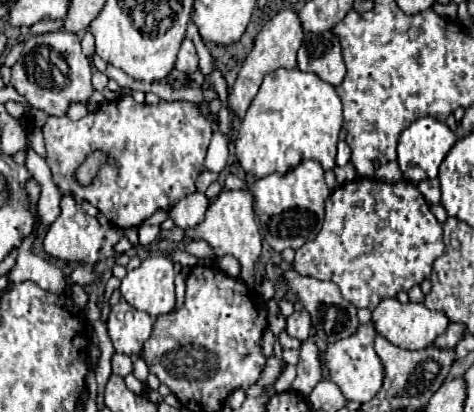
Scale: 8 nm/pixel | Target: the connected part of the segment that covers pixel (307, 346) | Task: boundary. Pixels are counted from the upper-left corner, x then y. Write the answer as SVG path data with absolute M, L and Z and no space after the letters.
M305 340L301 344L299 352L299 362L297 362L297 378L293 380L293 390L309 396L309 392L321 382L327 380L327 372L321 362L321 352L315 342Z

